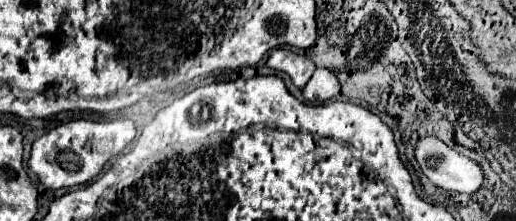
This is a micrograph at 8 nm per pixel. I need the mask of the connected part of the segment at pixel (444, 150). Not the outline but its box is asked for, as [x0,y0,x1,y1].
[415,137,483,193]

